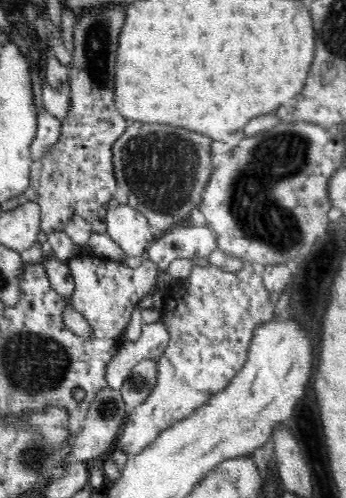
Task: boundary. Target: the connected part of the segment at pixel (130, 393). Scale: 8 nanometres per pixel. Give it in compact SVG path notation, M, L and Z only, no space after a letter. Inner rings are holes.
M154 359L141 360L131 368L120 390L128 413L148 398L156 384L156 376L157 360Z

